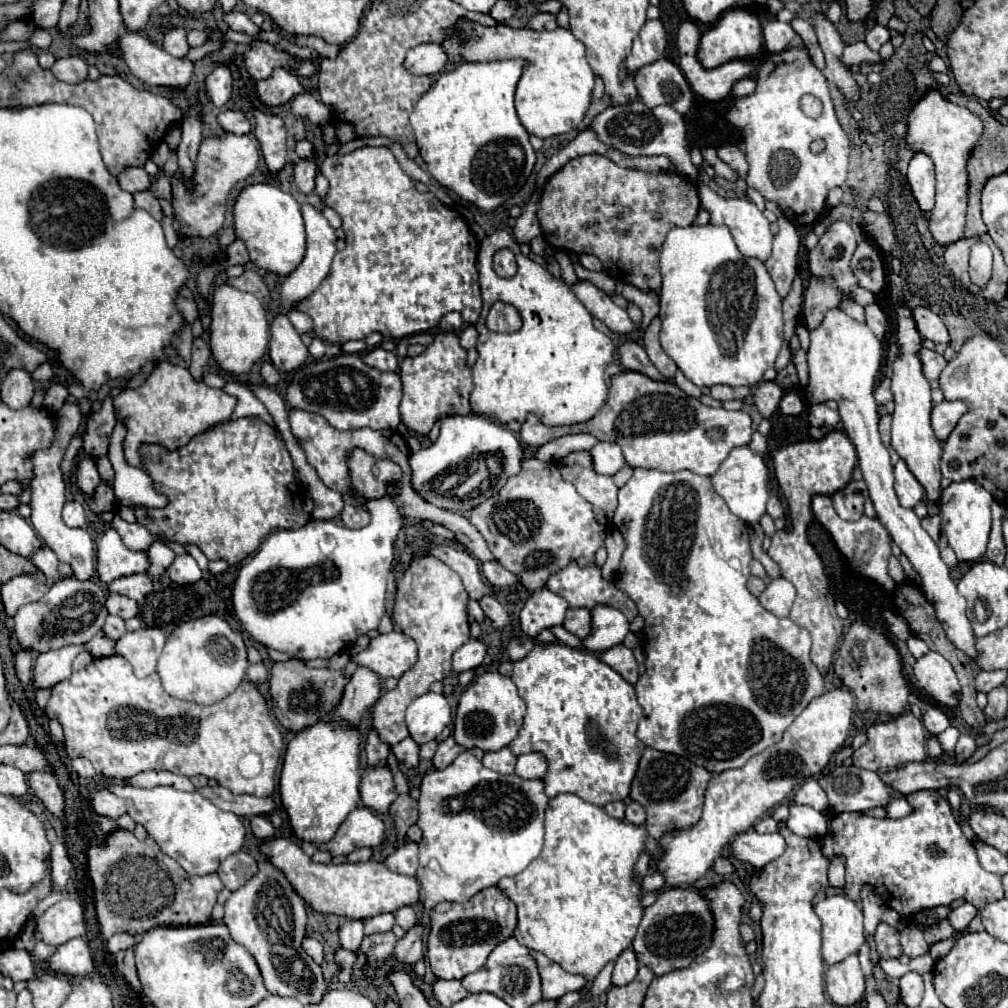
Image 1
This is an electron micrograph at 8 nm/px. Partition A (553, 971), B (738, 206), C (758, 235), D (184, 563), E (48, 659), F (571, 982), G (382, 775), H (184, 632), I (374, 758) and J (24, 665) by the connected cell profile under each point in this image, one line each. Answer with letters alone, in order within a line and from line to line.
A F
B C
D
E
G
H
I
J

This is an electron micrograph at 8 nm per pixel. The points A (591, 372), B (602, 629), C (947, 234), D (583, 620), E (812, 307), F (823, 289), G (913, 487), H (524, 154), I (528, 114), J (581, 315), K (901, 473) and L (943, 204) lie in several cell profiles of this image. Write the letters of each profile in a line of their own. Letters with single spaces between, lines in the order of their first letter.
A J
B
C L
D
E F
G K
H
I

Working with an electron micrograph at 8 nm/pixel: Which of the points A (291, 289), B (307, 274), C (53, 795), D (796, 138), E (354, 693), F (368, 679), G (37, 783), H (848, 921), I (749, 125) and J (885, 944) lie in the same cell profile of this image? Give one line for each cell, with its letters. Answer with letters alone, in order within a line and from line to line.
A B
C G
D I
E F
H
J

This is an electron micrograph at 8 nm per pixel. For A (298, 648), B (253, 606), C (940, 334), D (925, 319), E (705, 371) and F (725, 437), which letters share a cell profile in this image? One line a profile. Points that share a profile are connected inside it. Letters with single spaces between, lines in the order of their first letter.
A B
C D
E
F

